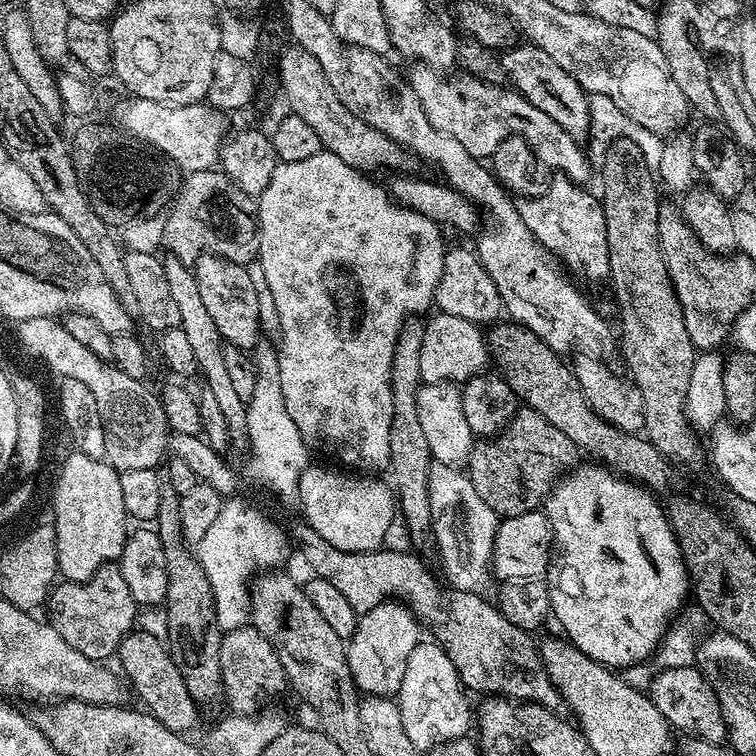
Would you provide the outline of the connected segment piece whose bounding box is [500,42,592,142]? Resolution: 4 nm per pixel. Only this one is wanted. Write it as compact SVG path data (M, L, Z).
M520 42L500 56L500 65L507 72L513 89L524 95L543 113L554 118L554 121L575 140L584 142L586 138L589 139L592 131L588 105L590 96L570 73L562 70L561 66L546 54L546 51L532 43Z

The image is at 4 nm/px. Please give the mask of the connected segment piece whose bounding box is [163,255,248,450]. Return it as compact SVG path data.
M165 255L163 261L171 294L182 317L180 328L186 333L186 339L190 341L190 346L200 367L199 375L204 376L205 381L203 383L214 393L214 399L218 401L218 407L226 418L226 426L230 430L230 438L232 439L231 447L233 449L247 449L248 427L246 426L246 414L248 413L248 405L242 398L238 398L238 394L233 389L232 380L227 374L226 362L222 358L225 343L218 334L218 326L214 326L214 318L210 318L206 305L202 302L195 271L178 259L177 256Z

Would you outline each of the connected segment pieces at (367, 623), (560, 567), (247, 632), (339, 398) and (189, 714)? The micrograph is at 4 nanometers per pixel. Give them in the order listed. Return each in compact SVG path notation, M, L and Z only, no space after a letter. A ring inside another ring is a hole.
M386 599L374 606L368 613L361 615L356 622L356 629L351 640L347 641L348 665L357 689L361 693L392 698L402 686L402 677L406 674L406 662L414 651L414 646L421 643L422 625L410 607L398 599Z
M600 462L581 463L572 469L571 472L560 477L556 482L547 500L542 505L542 511L548 517L549 524L552 525L554 537L554 555L550 560L550 567L546 577L550 602L552 603L552 616L554 620L564 627L563 635L582 654L594 658L600 664L615 669L629 668L635 664L643 664L655 653L660 646L660 641L670 631L672 619L677 618L678 613L685 607L690 596L690 577L688 567L684 564L684 554L680 549L680 541L676 538L676 532L672 528L672 522L666 508L663 508L655 500L653 493L645 485L625 478L617 474L613 469Z
M245 626L223 633L220 638L220 661L222 662L223 699L233 713L251 716L259 713L271 696L286 688L282 662L274 646L257 628Z
M322 150L314 154L314 158L302 158L302 162L277 163L274 174L270 178L270 186L262 190L256 205L256 225L258 226L258 263L262 266L262 274L266 274L266 282L270 286L270 294L274 298L274 306L278 309L280 338L278 341L278 374L282 386L282 398L286 402L286 414L298 426L298 434L302 434L305 444L313 453L325 452L336 460L341 460L348 470L359 470L364 474L376 474L379 468L387 469L390 458L390 418L394 418L394 398L390 390L390 362L394 362L394 346L398 342L398 334L402 326L410 318L419 317L419 312L427 313L433 307L436 298L436 287L442 278L442 266L446 243L441 225L430 218L397 204L392 199L389 189L371 180L354 166L346 166L338 154Z
M133 630L120 643L119 660L124 667L123 675L131 691L135 695L137 692L148 703L146 708L150 715L158 722L162 722L166 730L188 734L188 731L195 726L201 709L196 700L190 698L190 690L186 690L186 682L182 682L182 674L178 674L178 666L174 666L174 658L168 652L167 643L163 639L154 637L153 634Z

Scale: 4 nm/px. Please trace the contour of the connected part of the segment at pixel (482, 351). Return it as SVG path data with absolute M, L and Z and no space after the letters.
M441 311L435 315L429 315L429 320L424 324L422 354L418 357L422 365L421 381L426 384L463 382L485 371L490 364L490 353L481 325L466 322L466 318L454 318L454 314Z

